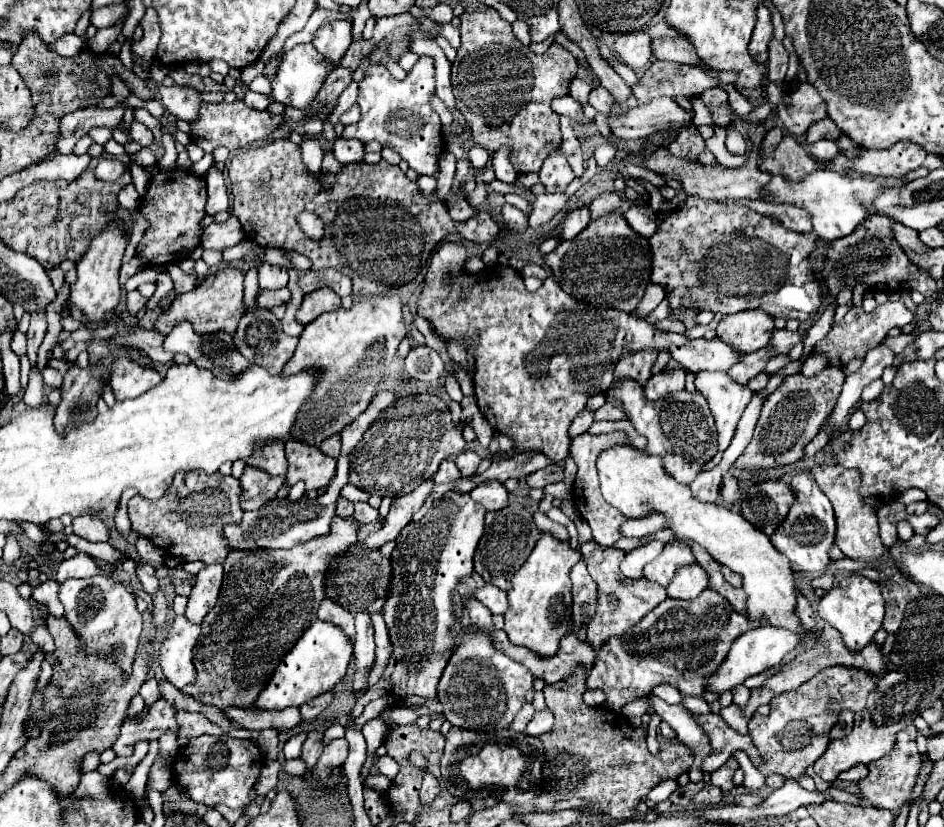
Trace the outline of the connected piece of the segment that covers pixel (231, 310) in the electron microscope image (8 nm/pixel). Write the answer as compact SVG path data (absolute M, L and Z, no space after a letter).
M227 266L227 268L217 270L217 274L207 276L191 292L177 296L173 300L171 308L157 318L155 328L161 334L169 334L169 330L173 330L175 324L179 324L183 320L189 320L193 324L193 328L199 330L199 334L211 334L211 332L217 332L217 330L225 330L225 332L233 334L237 330L237 324L239 324L241 316L245 314L243 280L245 280L245 272L239 270L239 268Z

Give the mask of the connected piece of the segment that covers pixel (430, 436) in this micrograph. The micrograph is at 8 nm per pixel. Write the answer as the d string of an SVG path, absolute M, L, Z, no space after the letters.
M413 394L397 398L385 408L381 420L369 424L349 458L359 458L349 466L349 484L381 496L403 496L431 478L439 464L465 450L461 426L453 426L445 400L433 394Z

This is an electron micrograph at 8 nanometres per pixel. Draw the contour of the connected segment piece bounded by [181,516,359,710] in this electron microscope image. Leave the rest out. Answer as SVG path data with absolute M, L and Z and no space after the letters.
M335 516L331 522L331 532L327 536L317 536L301 546L289 550L231 550L225 560L225 576L223 586L213 610L205 616L201 624L201 638L193 650L193 662L197 668L197 678L193 684L185 686L181 692L201 700L203 704L211 704L217 708L245 708L255 710L255 702L281 658L295 646L295 642L303 636L303 632L317 620L317 606L325 598L325 578L331 562L349 550L349 546L357 540L359 522L355 516Z

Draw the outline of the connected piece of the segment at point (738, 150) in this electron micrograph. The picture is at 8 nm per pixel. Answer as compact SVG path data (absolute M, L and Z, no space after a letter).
M731 130L727 134L727 140L725 140L725 146L731 154L745 154L747 152L747 140L737 132L737 130Z

